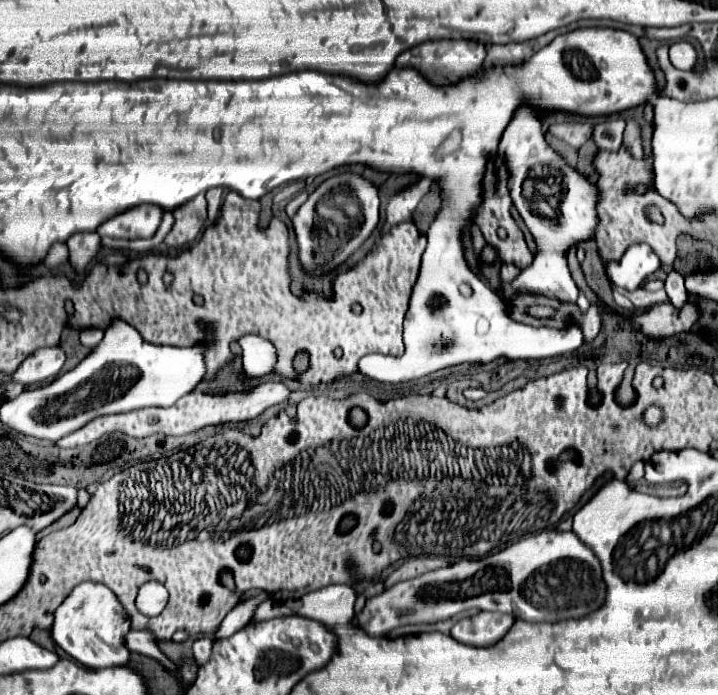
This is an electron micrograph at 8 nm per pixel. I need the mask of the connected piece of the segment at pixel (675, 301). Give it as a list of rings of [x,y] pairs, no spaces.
[[[671,270],[671,272],[667,274],[664,289],[667,292],[667,296],[669,296],[669,302],[671,302],[675,308],[681,308],[681,306],[687,302],[687,298],[689,298],[689,294],[687,294],[687,290],[685,290],[685,286],[683,286],[683,276],[681,276],[677,270]]]

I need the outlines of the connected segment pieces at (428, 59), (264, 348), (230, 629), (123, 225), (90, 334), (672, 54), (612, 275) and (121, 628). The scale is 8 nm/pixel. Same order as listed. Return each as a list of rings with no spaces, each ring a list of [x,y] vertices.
[[[441,38],[441,40],[429,40],[423,44],[417,44],[405,52],[401,52],[399,60],[395,60],[395,66],[401,68],[415,68],[419,70],[425,78],[429,78],[437,86],[451,86],[459,78],[469,76],[481,68],[485,60],[485,46],[475,42],[475,40],[451,40],[451,38]]]
[[[243,336],[239,340],[243,348],[243,370],[247,376],[265,376],[275,366],[275,348],[261,336]]]
[[[261,594],[257,598],[251,598],[251,600],[245,600],[241,604],[237,604],[227,616],[225,620],[221,622],[221,626],[217,628],[215,632],[215,640],[221,640],[221,636],[233,636],[233,632],[237,632],[237,628],[245,628],[245,624],[249,624],[251,616],[253,616],[253,610],[259,602],[263,602],[267,598],[267,594]]]
[[[139,204],[137,208],[129,208],[117,216],[111,216],[105,220],[99,228],[99,236],[111,236],[111,238],[149,238],[153,232],[157,232],[161,222],[163,210],[155,204]]]
[[[89,328],[89,330],[83,330],[83,332],[81,332],[81,344],[83,344],[83,346],[95,348],[99,342],[101,342],[101,330]]]
[[[679,42],[679,44],[673,44],[669,48],[669,60],[679,70],[691,70],[693,64],[695,64],[695,58],[697,58],[695,48],[687,42]]]
[[[635,244],[627,248],[619,262],[607,264],[607,276],[613,284],[635,290],[643,284],[643,280],[661,268],[661,260],[653,254],[647,244]]]
[[[81,582],[61,602],[55,612],[51,636],[59,648],[87,668],[123,666],[129,662],[129,650],[125,646],[125,634],[129,632],[129,616],[119,604],[117,596],[103,584]]]

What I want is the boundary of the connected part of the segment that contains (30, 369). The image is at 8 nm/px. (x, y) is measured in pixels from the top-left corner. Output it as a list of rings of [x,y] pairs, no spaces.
[[[41,348],[21,364],[21,368],[13,374],[13,382],[31,386],[45,382],[49,378],[55,380],[63,362],[65,362],[65,352],[61,348]]]

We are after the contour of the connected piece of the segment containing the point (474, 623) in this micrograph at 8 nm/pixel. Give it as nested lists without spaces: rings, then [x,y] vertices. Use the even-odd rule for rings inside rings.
[[[479,612],[469,618],[461,618],[453,628],[451,636],[467,646],[493,646],[513,626],[515,616],[501,612]]]

